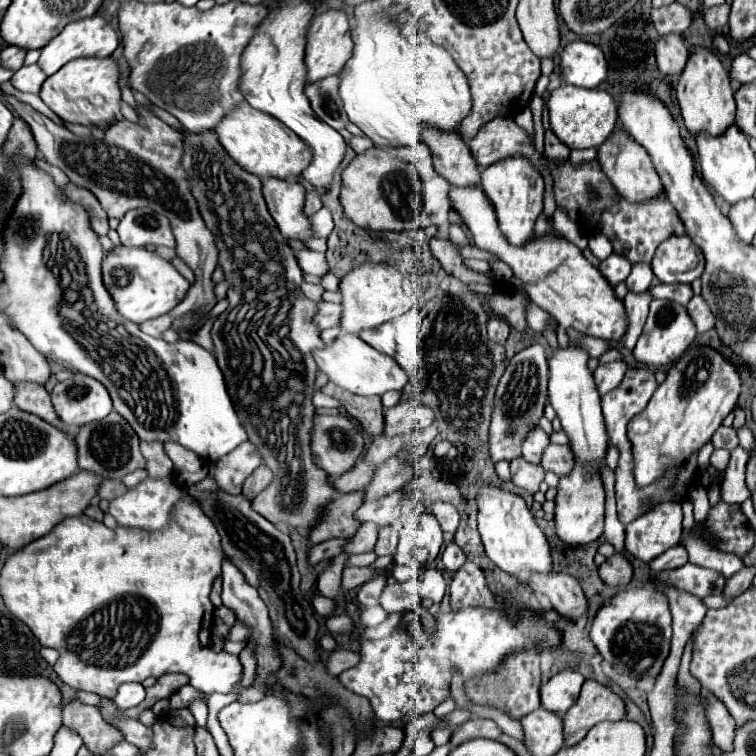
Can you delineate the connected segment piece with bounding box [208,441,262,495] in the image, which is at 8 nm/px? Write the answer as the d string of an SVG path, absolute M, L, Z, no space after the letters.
M246 441L238 449L234 449L230 455L212 463L208 477L212 477L218 483L218 487L222 487L226 493L238 495L242 493L242 485L246 477L258 465L262 465L262 455L254 447L254 443Z

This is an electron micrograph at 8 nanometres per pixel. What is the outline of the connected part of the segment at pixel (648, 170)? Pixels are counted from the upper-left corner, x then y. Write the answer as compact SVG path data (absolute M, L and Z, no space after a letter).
M618 129L614 131L600 147L598 147L598 163L608 175L608 179L614 183L618 193L630 201L646 201L654 197L662 189L662 181L650 161L650 155L642 145L638 145L626 131Z

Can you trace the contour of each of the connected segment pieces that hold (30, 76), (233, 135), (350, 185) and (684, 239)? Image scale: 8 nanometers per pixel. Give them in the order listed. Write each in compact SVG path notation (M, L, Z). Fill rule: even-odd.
M24 65L22 69L18 69L14 73L14 77L10 81L22 93L40 93L40 87L46 81L46 77L48 75L38 65L28 65L28 67Z
M242 101L238 107L234 107L214 129L218 141L226 149L226 153L244 169L250 171L252 175L258 175L260 179L266 177L276 177L276 179L286 179L286 177L298 177L310 163L310 151L304 141L290 131L282 121L278 121L272 115L266 115L250 103Z
M372 147L362 155L356 155L354 161L344 169L342 173L342 193L340 201L344 207L344 213L364 229L374 231L410 231L414 227L450 227L450 205L448 205L448 187L450 183L440 177L432 167L432 155L430 151L418 151L410 153L404 147Z
M688 235L670 237L662 241L652 259L652 271L662 283L680 283L680 281L686 283L686 279L690 281L692 275L686 277L682 273L696 269L696 265L698 251Z

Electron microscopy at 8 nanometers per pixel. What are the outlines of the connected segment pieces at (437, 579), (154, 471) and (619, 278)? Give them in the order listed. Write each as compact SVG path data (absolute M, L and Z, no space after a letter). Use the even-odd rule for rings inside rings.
M432 567L422 569L416 577L416 583L420 589L420 597L424 601L440 603L446 594L446 580L442 577L442 571L438 571L438 569L432 569Z
M140 443L142 455L146 457L146 471L150 477L168 477L172 475L172 461L164 453L162 443Z
M612 253L608 259L604 259L604 261L600 263L598 269L600 269L600 273L604 275L604 279L606 279L612 287L616 287L618 283L622 283L622 281L630 275L632 265L630 265L624 257Z

